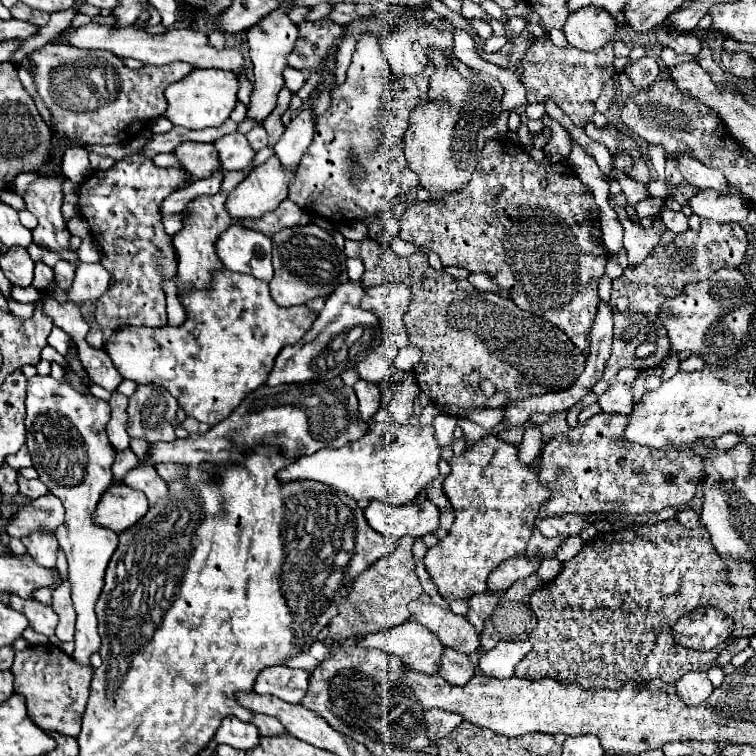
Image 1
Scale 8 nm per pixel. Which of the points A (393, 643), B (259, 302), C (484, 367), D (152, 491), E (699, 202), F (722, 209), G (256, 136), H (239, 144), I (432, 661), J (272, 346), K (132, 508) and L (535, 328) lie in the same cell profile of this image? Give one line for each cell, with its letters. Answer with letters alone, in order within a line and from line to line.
A I
B J
C L
D
E F
G
H
K

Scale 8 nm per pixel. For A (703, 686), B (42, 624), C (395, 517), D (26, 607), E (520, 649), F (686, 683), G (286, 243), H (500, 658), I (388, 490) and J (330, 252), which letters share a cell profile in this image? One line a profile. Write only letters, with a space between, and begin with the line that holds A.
A F
B D
C
E H
G J
I

